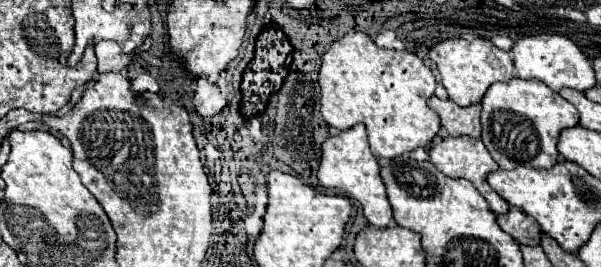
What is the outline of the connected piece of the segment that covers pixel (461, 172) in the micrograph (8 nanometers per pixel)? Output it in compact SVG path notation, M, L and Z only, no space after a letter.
M448 136L448 138L444 138L444 140L436 140L436 142L432 142L430 160L432 160L432 164L434 164L442 174L446 174L446 176L450 176L450 178L470 180L470 182L474 184L474 188L486 198L486 202L490 204L492 212L496 212L496 214L506 214L506 212L508 212L508 208L510 208L508 202L506 202L504 198L500 198L500 196L490 188L490 184L486 182L488 174L494 172L494 170L498 170L498 164L496 164L494 158L488 154L486 146L484 146L480 140L470 138L470 136L458 136L458 138Z

